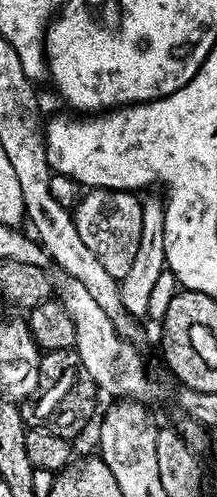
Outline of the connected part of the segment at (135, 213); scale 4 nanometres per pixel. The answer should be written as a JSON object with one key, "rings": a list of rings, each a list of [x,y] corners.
{"rings":[[[92,189],[81,194],[74,207],[74,220],[78,237],[82,239],[86,249],[98,257],[102,269],[110,273],[117,281],[132,271],[136,263],[136,254],[142,251],[141,200],[131,191],[109,191],[107,189]]]}

